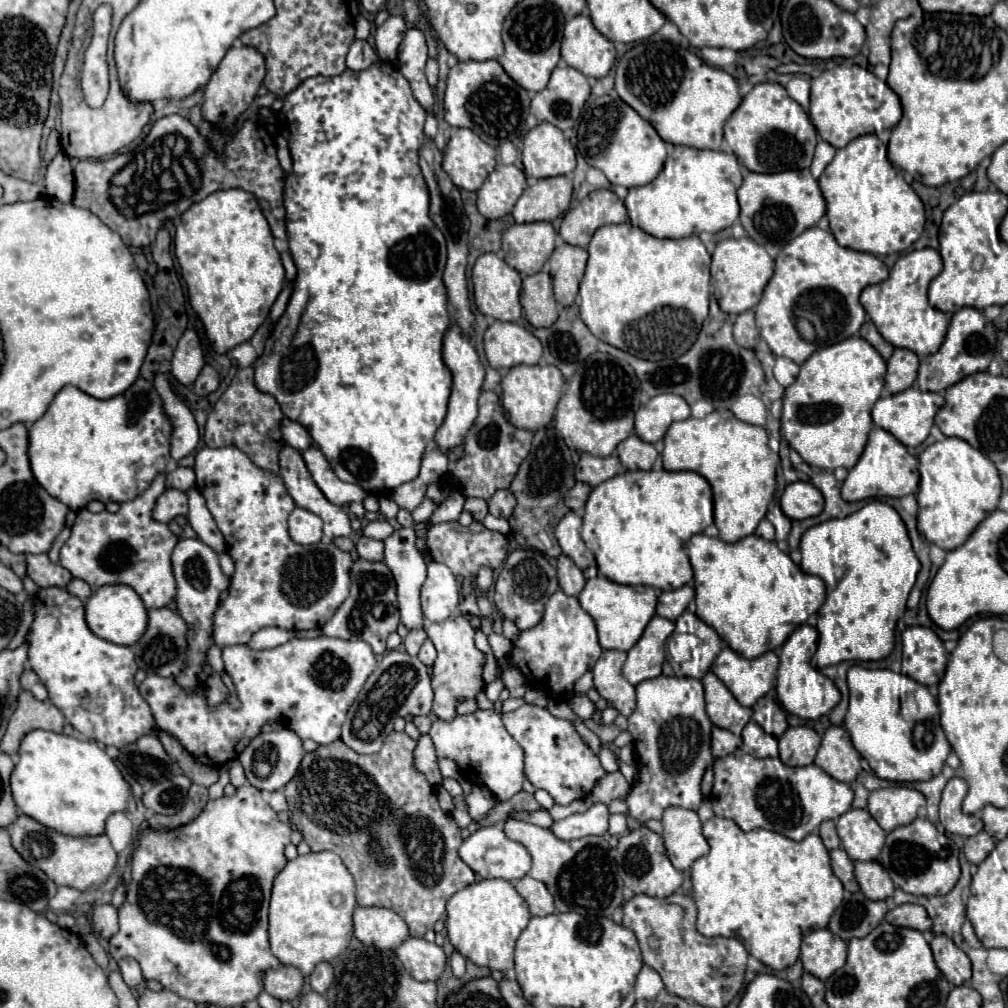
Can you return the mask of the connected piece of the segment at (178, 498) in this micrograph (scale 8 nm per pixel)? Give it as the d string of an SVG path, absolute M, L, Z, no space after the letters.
M168 488L156 502L156 508L152 512L156 522L170 522L176 516L186 516L188 514L188 498L182 490Z

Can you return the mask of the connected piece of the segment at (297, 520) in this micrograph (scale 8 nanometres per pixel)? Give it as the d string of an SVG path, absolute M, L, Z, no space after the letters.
M304 508L292 510L288 518L288 528L292 540L298 544L316 544L322 540L322 520Z

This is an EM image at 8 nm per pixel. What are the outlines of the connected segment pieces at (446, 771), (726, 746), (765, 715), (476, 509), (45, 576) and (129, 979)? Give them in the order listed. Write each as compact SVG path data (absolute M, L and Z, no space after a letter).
M442 758L440 760L440 772L442 772L444 778L458 778L460 776L456 762L452 762L450 758Z
M712 728L712 754L714 758L728 756L740 746L740 738L734 736L730 730Z
M764 696L756 702L752 720L756 724L760 724L764 728L764 732L772 734L774 738L780 738L780 734L784 734L784 730L788 728L786 714L784 714L782 706L772 696Z
M466 498L466 504L464 504L464 510L468 510L472 514L474 520L482 522L484 516L488 514L488 504L482 500L482 498Z
M28 554L28 576L40 586L40 588L66 588L66 584L72 580L72 574L62 568L60 564L52 564L48 554Z
M122 958L122 960L118 962L118 968L120 968L120 972L122 972L124 982L126 982L130 988L136 988L136 986L140 986L140 984L144 982L142 972L140 972L140 964L138 964L136 960L132 960L132 958Z

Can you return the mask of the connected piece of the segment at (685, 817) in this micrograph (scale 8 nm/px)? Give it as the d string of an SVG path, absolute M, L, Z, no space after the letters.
M668 808L662 816L664 846L676 870L684 872L694 860L708 854L708 842L702 834L702 822L694 810Z

